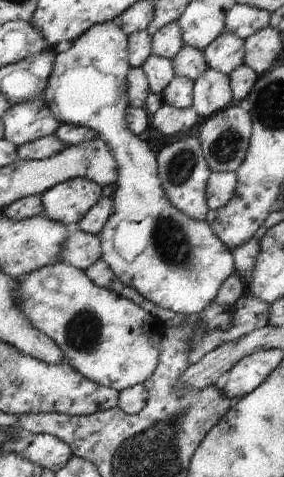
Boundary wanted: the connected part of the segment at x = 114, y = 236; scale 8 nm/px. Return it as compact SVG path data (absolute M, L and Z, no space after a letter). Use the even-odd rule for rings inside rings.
M114 21L93 25L74 41L73 46L66 52L55 51L54 69L51 70L44 97L50 113L64 124L54 103L54 91L58 87L58 79L68 69L90 66L90 125L98 136L108 144L116 163L118 163L118 181L114 185L112 196L112 215L108 217L104 229L100 231L102 259L124 285L134 288L142 297L161 308L192 316L206 309L215 299L224 281L235 274L233 252L225 243L214 235L212 228L205 220L195 220L184 215L174 207L166 197L157 173L157 155L148 144L134 135L126 125L127 73L131 68L128 63L128 35Z

